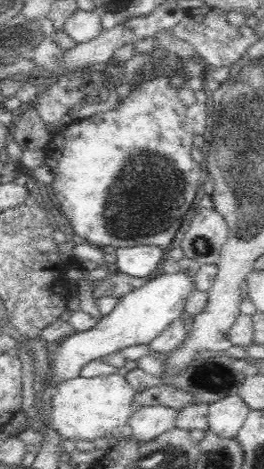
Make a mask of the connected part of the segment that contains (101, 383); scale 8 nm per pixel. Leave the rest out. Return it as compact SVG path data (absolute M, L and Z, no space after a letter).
M117 371L112 375L84 376L70 379L56 388L51 395L49 411L50 425L58 432L62 441L97 441L100 437L112 435L116 427L126 425L135 401L135 392L129 384L128 376Z

